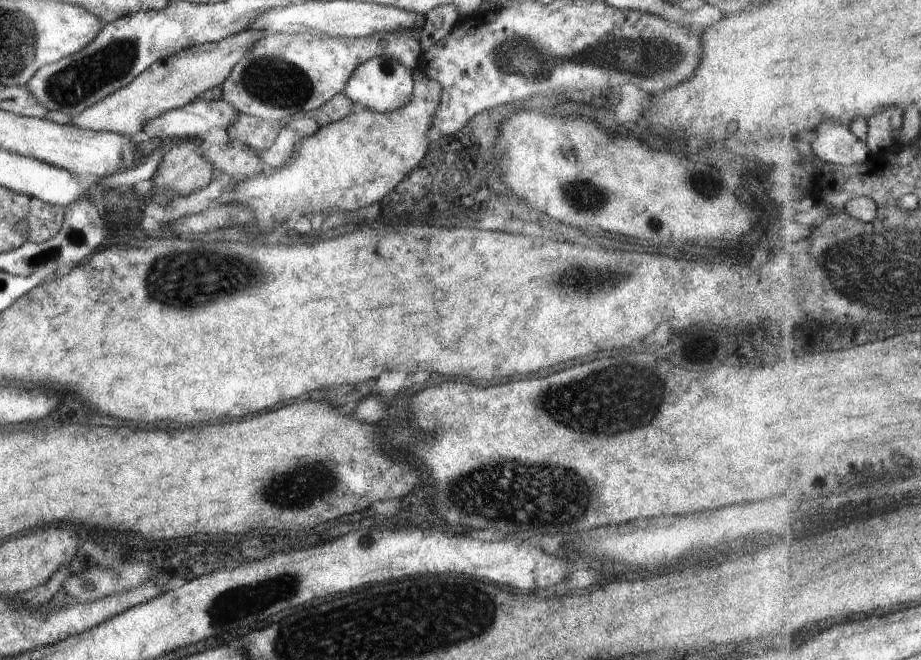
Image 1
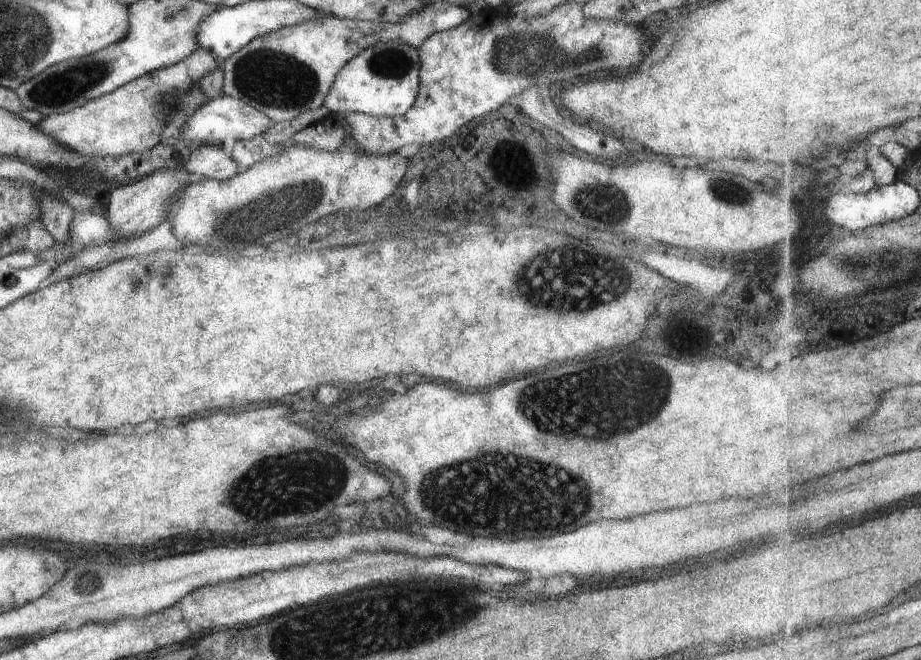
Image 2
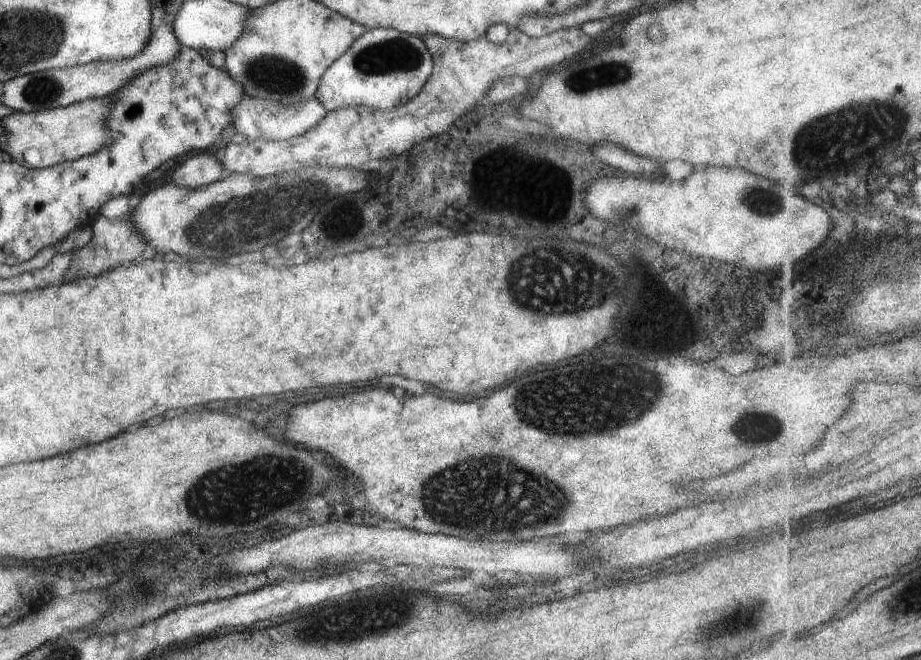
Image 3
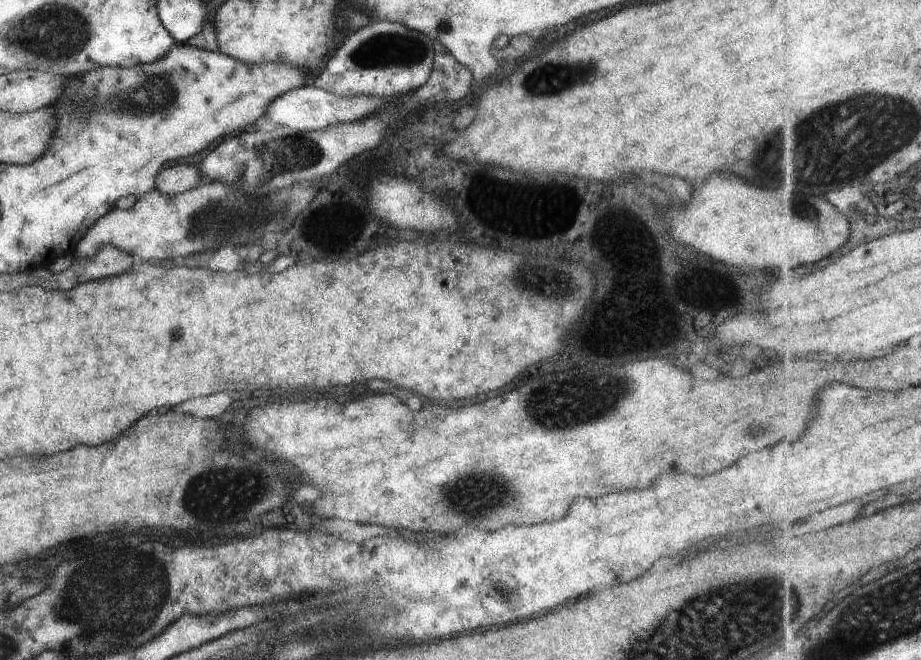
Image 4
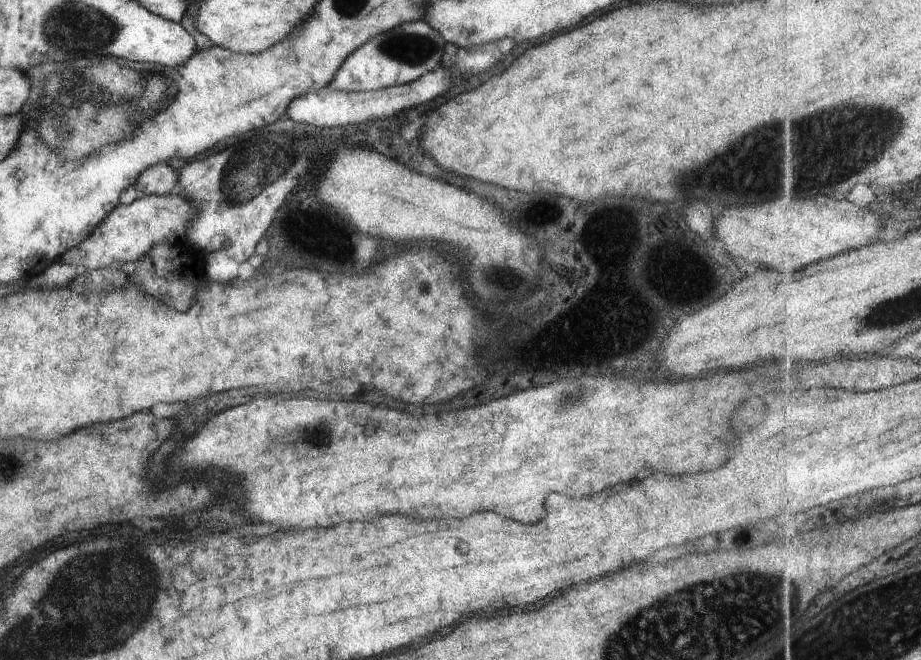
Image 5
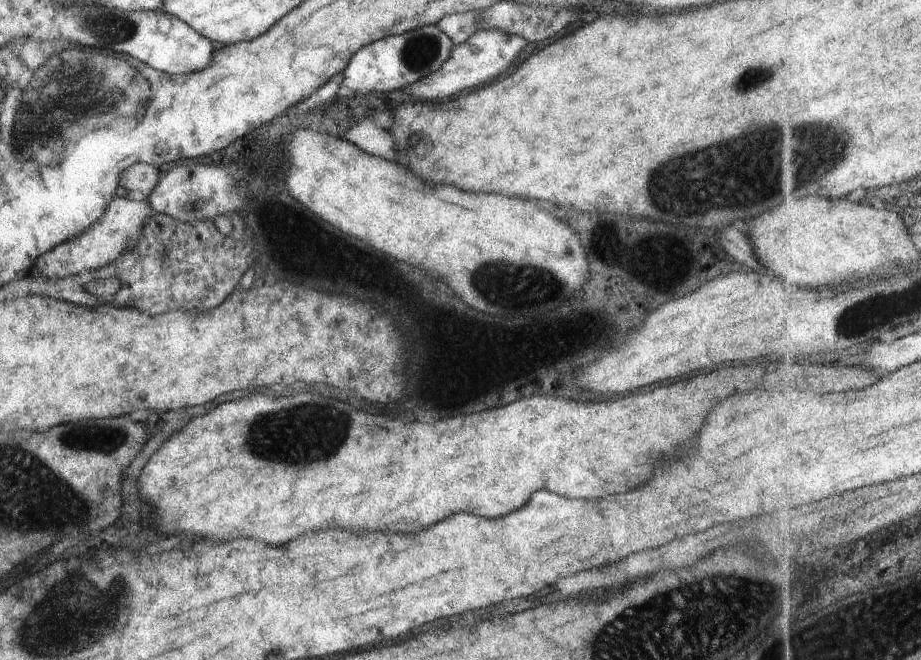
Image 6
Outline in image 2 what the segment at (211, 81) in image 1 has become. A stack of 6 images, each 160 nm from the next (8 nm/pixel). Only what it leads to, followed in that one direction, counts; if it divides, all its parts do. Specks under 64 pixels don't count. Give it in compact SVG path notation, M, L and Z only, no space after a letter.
M197 47L183 60L121 85L111 92L88 100L80 107L70 111L43 117L33 125L42 133L48 134L56 143L83 156L84 161L98 156L119 156L127 152L149 150L159 142L159 134L166 126L166 103L173 99L178 91L187 93L198 84L198 80L221 66L210 50Z

